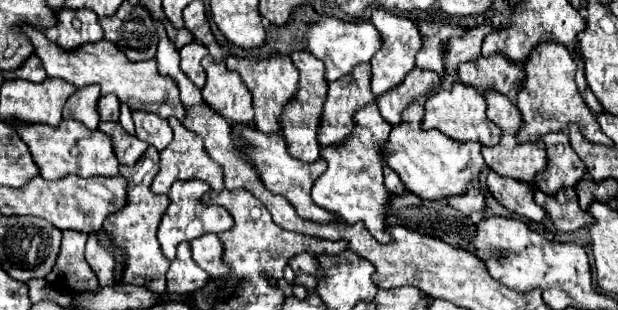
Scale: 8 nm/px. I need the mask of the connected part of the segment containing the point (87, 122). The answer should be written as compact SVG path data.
M96 86L80 88L80 92L68 98L68 104L64 106L64 118L74 118L82 122L86 128L96 130L100 122L98 98L100 98L100 88Z

